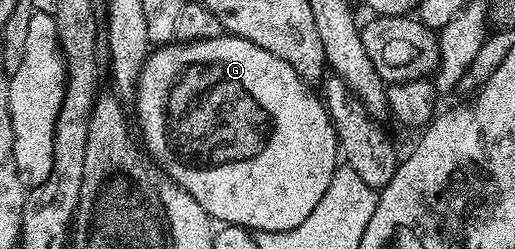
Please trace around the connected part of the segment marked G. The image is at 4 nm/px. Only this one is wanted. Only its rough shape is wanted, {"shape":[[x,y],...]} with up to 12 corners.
{"shape":[[161,44],[134,121],[224,225],[298,227],[338,164],[290,63]]}

